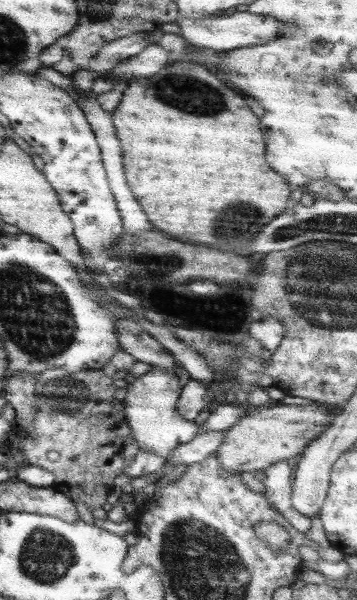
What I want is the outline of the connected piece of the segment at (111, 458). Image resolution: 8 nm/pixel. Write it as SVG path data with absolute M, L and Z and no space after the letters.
M50 369L37 374L34 383L36 411L33 414L31 430L20 441L19 452L22 463L43 468L53 476L51 487L61 490L71 500L83 502L86 508L101 507L108 490L113 487L113 479L122 474L139 449L125 421L123 406L115 400L113 378L105 376L102 370L87 370L69 373L60 369Z

